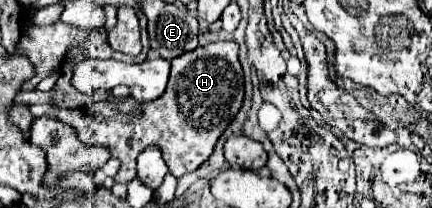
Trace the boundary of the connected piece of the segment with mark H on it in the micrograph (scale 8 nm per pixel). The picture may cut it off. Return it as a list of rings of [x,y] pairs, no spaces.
[[[219,40],[199,46],[185,56],[177,56],[165,92],[161,98],[141,104],[139,114],[123,114],[115,108],[115,102],[105,100],[86,109],[57,109],[47,116],[73,126],[81,142],[111,148],[111,154],[121,160],[115,182],[125,184],[135,176],[135,158],[151,144],[157,144],[163,150],[171,174],[181,178],[183,174],[197,170],[213,154],[217,140],[241,110],[243,94],[245,84],[243,68],[239,64],[239,46],[235,42]]]

